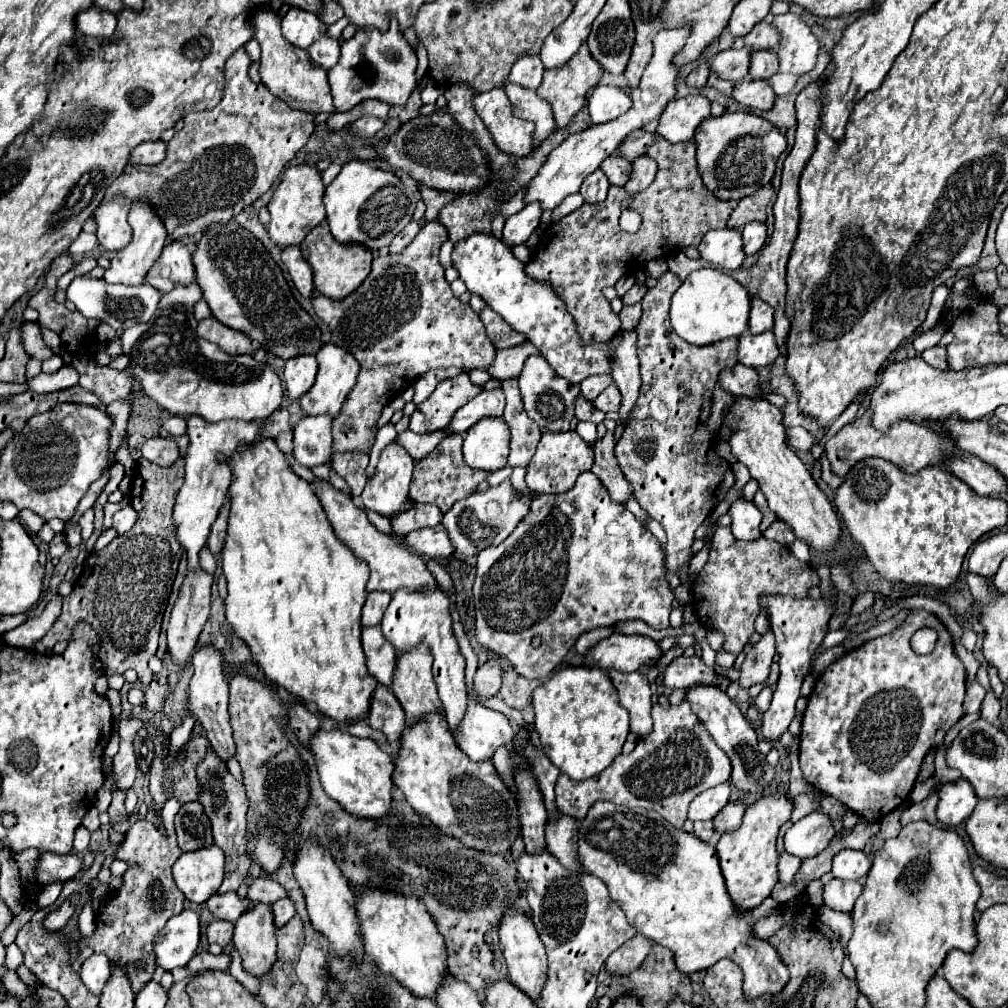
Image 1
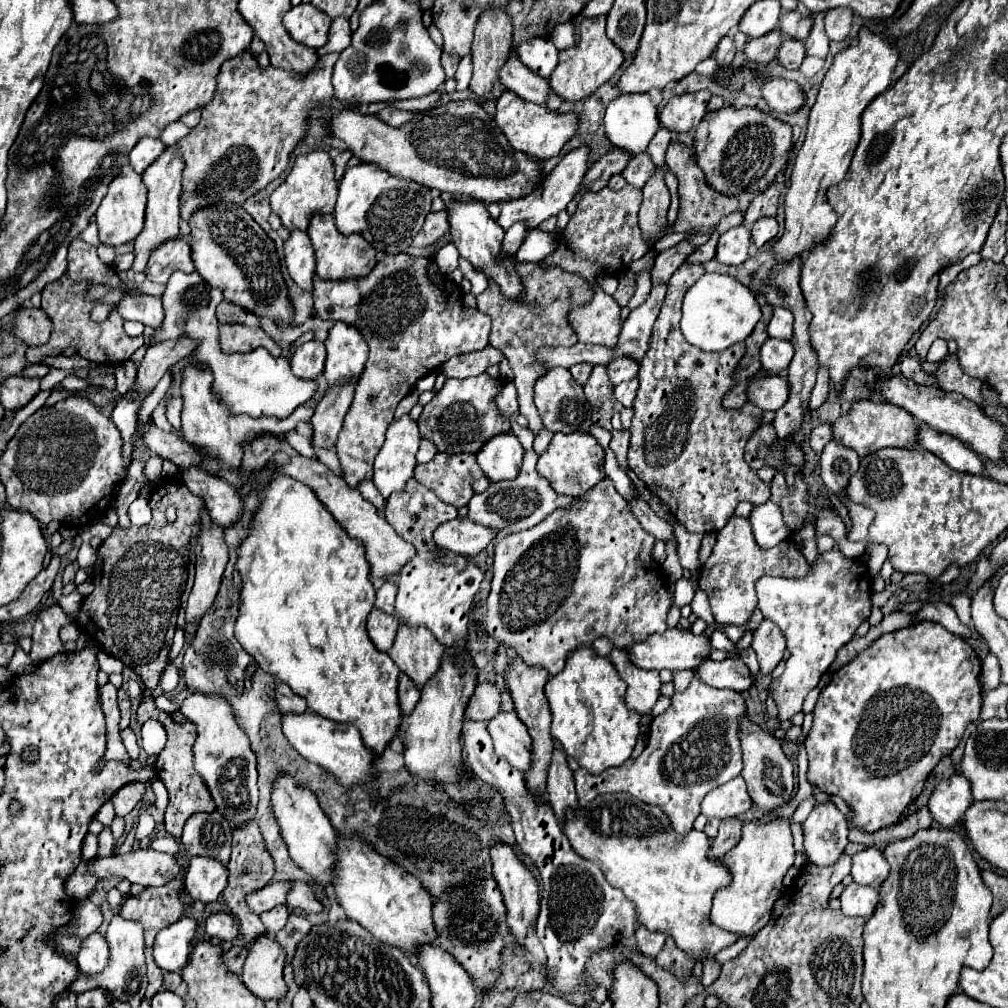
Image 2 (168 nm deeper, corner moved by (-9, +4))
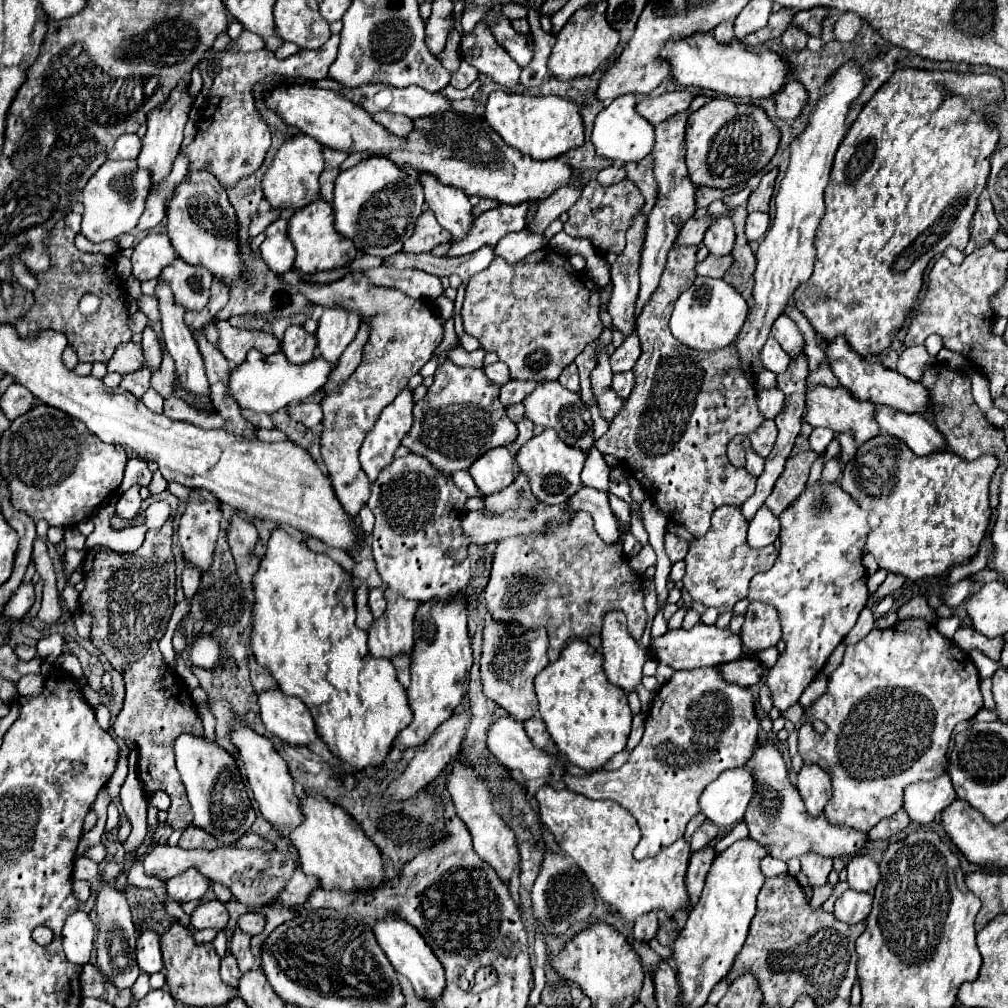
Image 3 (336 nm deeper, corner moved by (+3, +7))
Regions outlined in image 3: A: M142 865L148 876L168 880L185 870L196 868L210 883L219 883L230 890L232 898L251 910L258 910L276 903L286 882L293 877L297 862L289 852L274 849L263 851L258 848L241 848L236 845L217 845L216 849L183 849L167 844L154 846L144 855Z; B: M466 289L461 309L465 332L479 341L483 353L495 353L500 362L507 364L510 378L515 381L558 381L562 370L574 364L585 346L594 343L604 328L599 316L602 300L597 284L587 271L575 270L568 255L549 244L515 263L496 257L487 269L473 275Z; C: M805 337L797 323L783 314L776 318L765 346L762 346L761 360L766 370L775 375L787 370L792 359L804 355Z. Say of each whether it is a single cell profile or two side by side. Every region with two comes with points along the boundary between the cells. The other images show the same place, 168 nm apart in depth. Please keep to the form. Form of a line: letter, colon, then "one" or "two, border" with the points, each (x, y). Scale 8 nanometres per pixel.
A: one
B: one
C: two, border (770, 337), (776, 341), (791, 359)

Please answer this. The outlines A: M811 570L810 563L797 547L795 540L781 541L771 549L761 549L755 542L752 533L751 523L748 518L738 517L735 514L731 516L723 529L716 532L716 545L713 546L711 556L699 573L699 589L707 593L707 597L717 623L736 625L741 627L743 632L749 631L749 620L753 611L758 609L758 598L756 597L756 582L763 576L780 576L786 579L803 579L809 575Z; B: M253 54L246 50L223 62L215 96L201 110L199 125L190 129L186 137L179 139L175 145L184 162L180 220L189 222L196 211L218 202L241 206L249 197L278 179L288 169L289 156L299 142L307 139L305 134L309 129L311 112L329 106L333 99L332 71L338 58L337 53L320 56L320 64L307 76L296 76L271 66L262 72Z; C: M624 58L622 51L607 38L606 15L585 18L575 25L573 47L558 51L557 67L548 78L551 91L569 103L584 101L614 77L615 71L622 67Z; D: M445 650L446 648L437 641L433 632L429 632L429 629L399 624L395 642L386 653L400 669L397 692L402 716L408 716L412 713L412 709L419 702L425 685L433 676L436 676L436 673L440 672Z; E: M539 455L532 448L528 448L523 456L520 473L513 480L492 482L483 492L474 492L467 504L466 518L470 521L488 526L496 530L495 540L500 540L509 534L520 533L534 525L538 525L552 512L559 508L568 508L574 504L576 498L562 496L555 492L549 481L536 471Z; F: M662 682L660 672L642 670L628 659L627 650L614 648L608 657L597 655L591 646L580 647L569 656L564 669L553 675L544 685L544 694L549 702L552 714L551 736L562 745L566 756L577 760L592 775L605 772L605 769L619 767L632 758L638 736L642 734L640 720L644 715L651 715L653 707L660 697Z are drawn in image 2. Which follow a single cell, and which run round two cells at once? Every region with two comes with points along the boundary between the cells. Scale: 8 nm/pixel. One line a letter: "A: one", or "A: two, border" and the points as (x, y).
A: one
B: one
C: one
D: two, border (400, 672), (402, 671), (420, 692)
E: one
F: two, border (608, 657), (625, 683), (624, 702), (626, 706), (641, 717)

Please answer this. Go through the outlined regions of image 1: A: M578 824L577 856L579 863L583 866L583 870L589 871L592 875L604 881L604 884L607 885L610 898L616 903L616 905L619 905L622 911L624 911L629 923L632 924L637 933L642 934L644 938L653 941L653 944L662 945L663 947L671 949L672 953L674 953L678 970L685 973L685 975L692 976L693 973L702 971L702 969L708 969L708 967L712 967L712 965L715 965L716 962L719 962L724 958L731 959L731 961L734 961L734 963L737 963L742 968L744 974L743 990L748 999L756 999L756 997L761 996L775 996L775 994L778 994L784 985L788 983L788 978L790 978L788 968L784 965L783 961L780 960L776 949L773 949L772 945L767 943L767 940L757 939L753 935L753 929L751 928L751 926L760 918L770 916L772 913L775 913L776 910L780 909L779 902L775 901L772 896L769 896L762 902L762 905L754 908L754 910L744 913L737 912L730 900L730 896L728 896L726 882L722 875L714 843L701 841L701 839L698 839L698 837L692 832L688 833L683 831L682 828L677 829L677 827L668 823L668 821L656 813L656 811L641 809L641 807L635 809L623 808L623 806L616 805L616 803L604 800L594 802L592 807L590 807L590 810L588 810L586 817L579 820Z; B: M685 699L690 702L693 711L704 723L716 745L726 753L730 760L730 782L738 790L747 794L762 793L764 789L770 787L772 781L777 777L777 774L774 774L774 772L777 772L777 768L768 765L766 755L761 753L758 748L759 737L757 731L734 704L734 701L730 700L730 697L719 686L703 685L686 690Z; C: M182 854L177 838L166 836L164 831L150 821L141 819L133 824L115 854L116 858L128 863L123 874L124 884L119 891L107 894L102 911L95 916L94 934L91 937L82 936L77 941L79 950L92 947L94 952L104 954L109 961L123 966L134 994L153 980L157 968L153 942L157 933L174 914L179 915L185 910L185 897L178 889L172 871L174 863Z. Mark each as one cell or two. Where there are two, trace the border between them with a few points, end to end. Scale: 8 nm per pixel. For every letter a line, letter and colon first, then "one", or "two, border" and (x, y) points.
A: one
B: one
C: one

